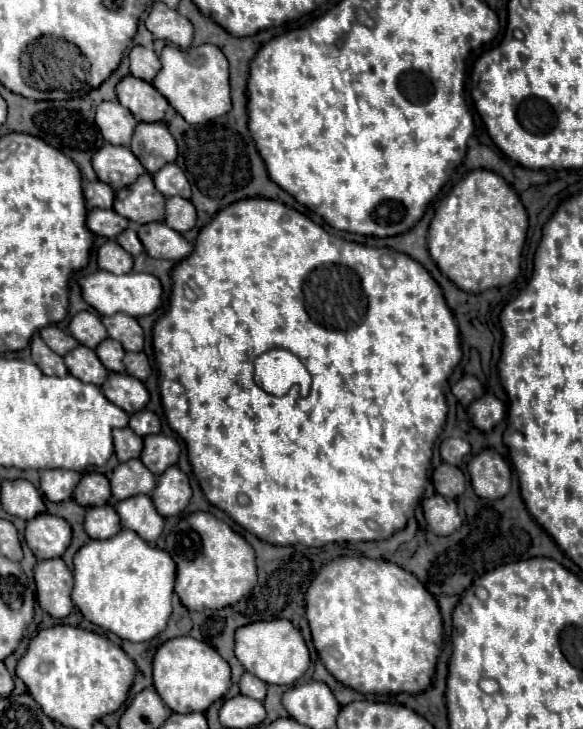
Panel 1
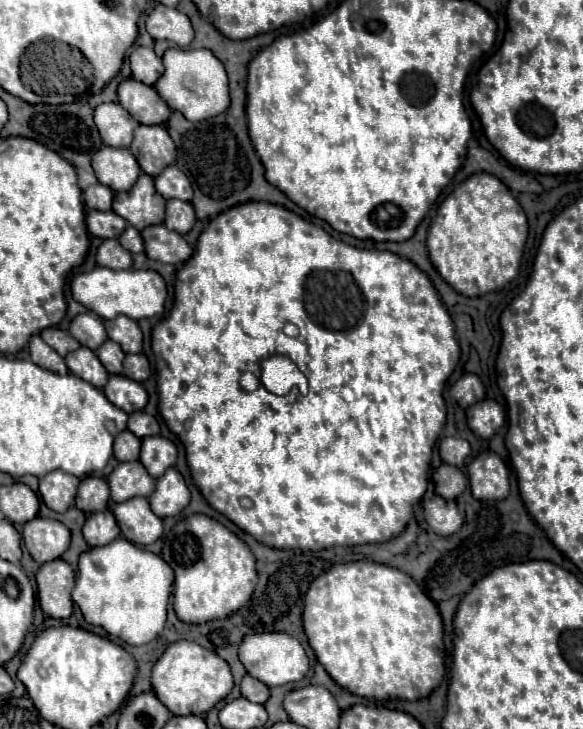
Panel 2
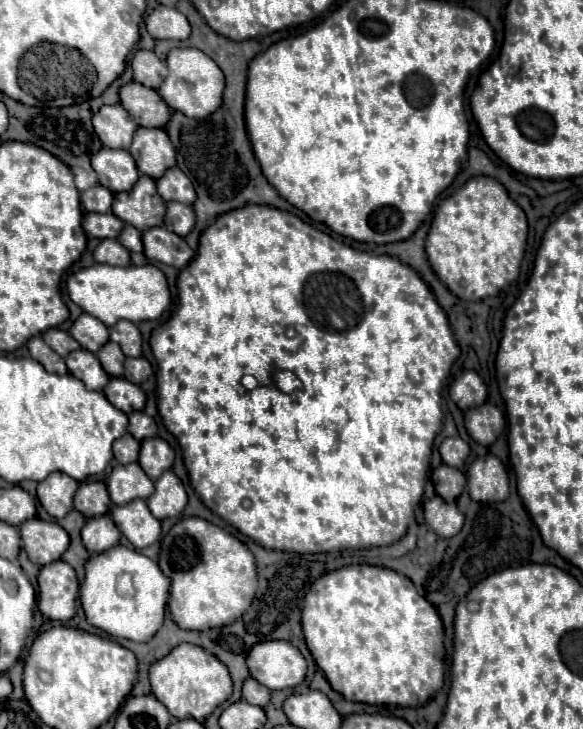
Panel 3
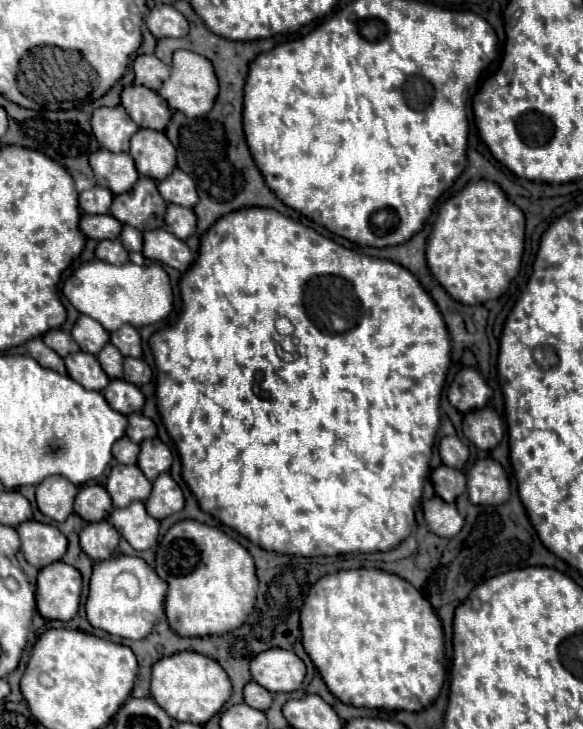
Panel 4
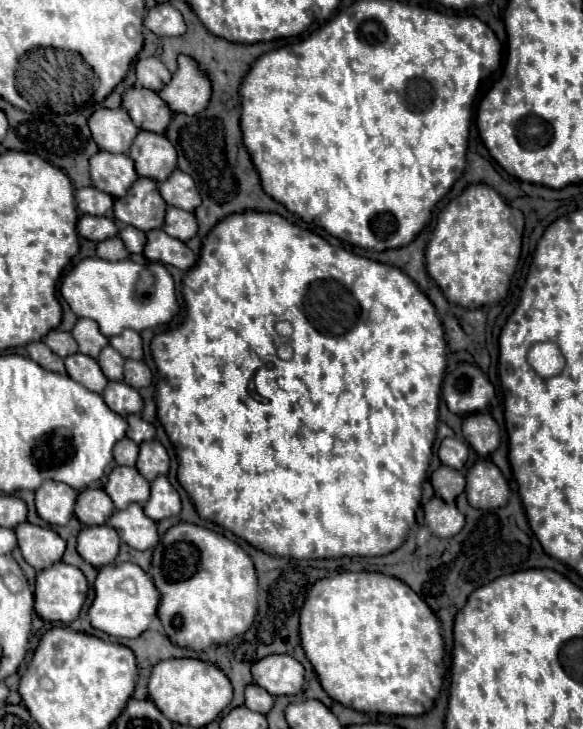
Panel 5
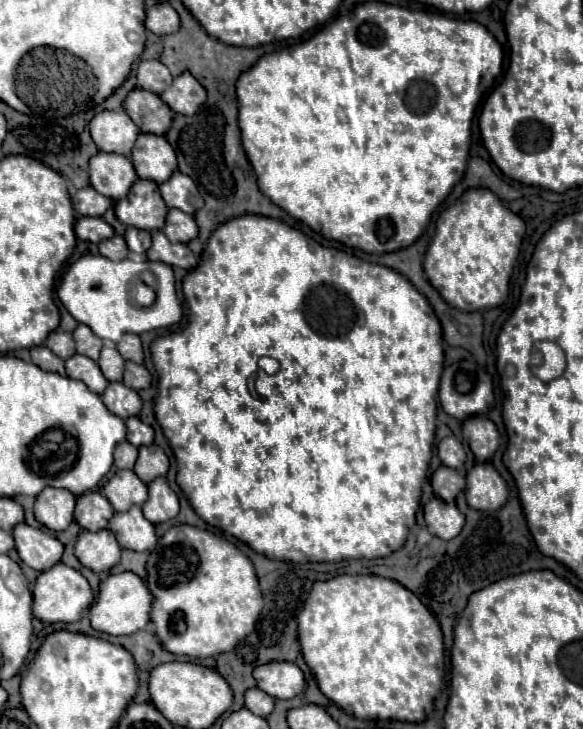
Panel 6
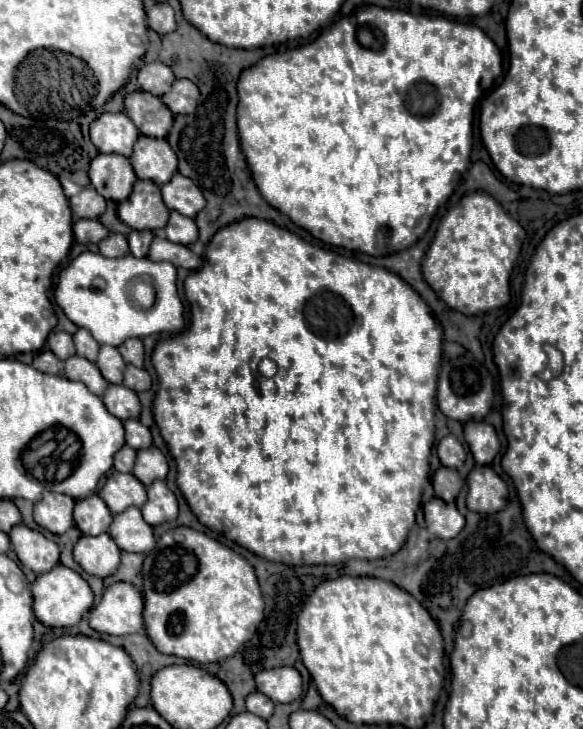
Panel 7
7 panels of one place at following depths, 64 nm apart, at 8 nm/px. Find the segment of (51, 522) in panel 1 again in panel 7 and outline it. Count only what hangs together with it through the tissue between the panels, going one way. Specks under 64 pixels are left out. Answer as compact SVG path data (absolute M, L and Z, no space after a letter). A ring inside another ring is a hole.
M18 524L10 530L10 542L18 560L36 574L52 570L60 560L60 548L54 540L46 538L38 530L30 530L24 524Z

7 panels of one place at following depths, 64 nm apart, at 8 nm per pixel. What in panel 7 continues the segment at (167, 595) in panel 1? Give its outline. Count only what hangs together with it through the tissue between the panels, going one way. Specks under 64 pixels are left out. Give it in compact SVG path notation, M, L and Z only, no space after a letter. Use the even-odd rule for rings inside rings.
M114 582L108 586L102 594L100 604L96 604L90 610L90 626L96 632L106 632L112 636L124 636L124 634L136 634L142 632L142 592L132 582Z

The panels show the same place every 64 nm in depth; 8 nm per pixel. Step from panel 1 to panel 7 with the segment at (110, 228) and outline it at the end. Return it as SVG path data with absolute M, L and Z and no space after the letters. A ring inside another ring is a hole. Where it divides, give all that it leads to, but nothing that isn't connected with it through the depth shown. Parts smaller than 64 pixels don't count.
M80 218L74 222L74 238L80 244L98 244L100 240L106 238L108 228L100 220L86 220Z

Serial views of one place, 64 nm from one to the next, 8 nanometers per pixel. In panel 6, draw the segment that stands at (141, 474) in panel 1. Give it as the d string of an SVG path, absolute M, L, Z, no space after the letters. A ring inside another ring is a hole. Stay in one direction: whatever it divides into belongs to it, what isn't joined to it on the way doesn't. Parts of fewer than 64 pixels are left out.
M116 470L116 474L104 484L102 494L110 500L116 512L124 512L130 506L142 506L148 498L148 486L134 474L134 470Z

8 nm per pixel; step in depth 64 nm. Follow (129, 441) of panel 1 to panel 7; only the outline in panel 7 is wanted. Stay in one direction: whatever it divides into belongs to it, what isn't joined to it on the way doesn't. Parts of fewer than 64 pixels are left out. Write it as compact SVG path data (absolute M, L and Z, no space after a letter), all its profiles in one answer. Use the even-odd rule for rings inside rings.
M122 446L122 450L118 450L118 454L114 454L114 468L118 472L132 472L136 460L136 450L130 446Z

